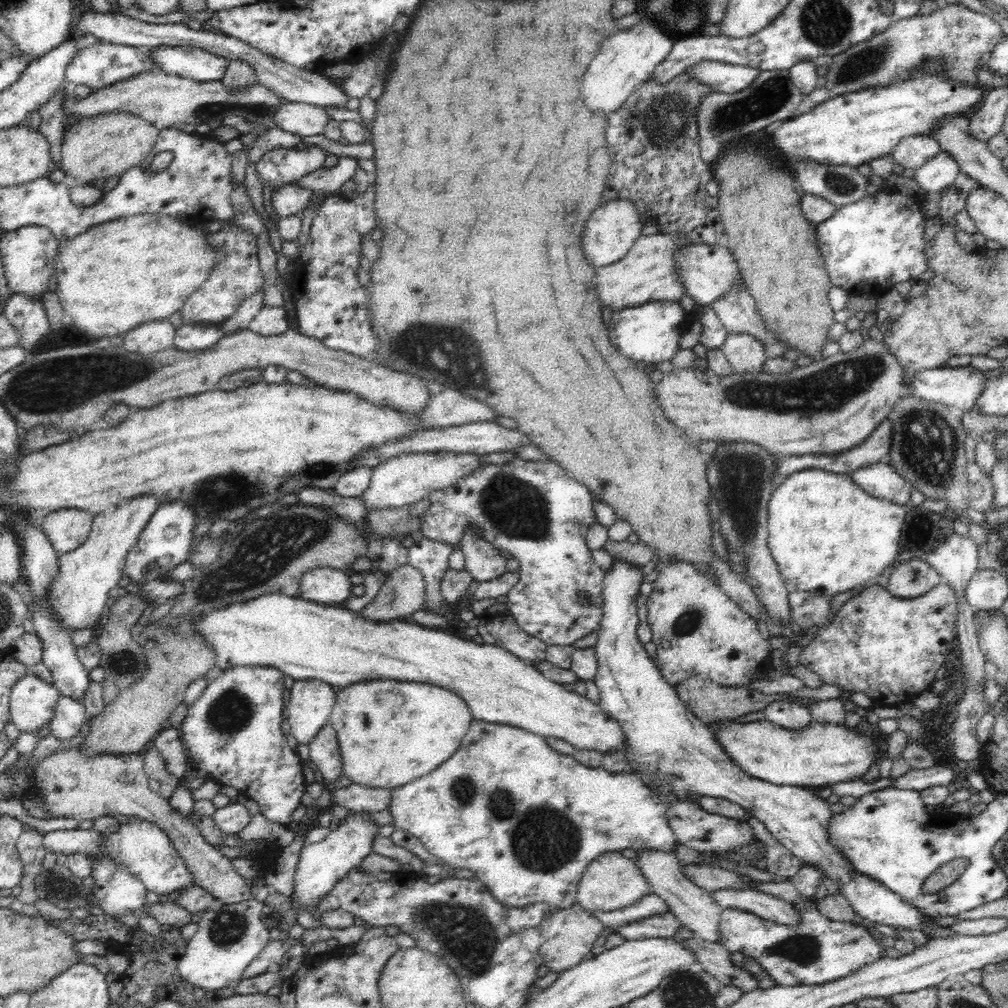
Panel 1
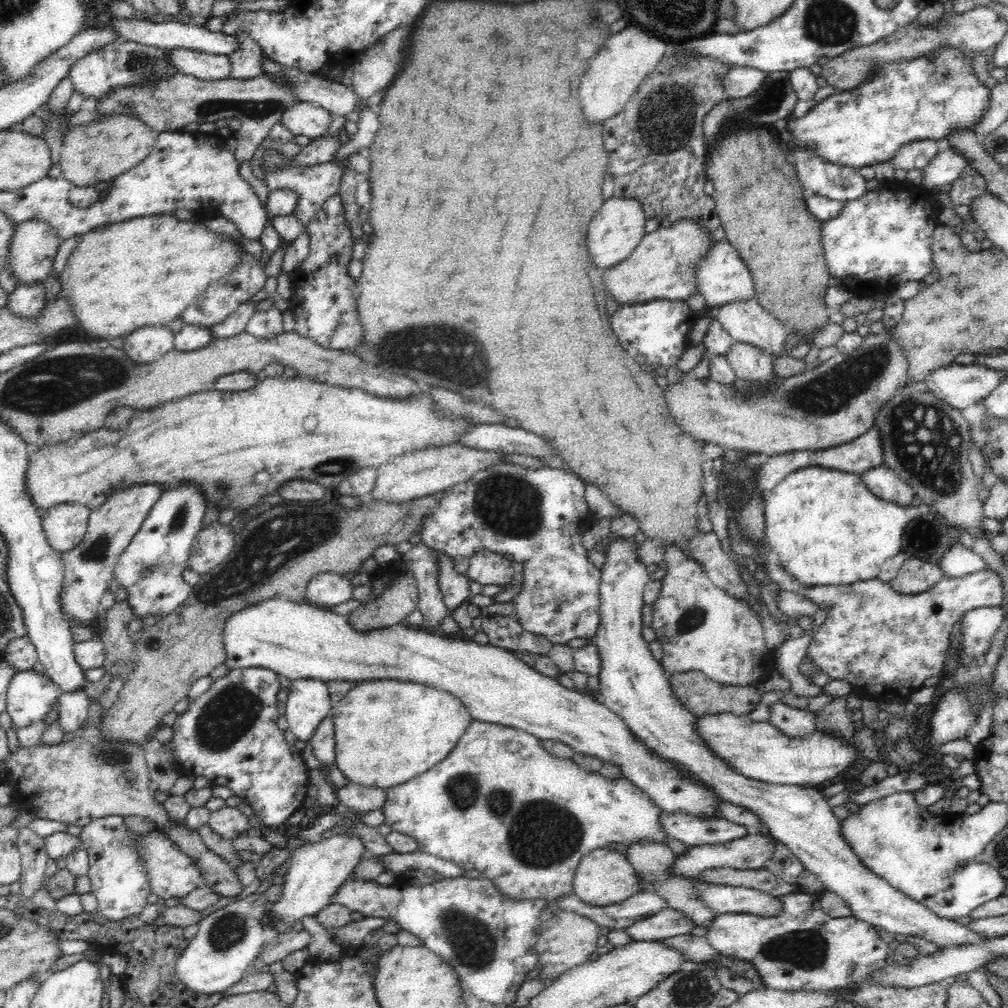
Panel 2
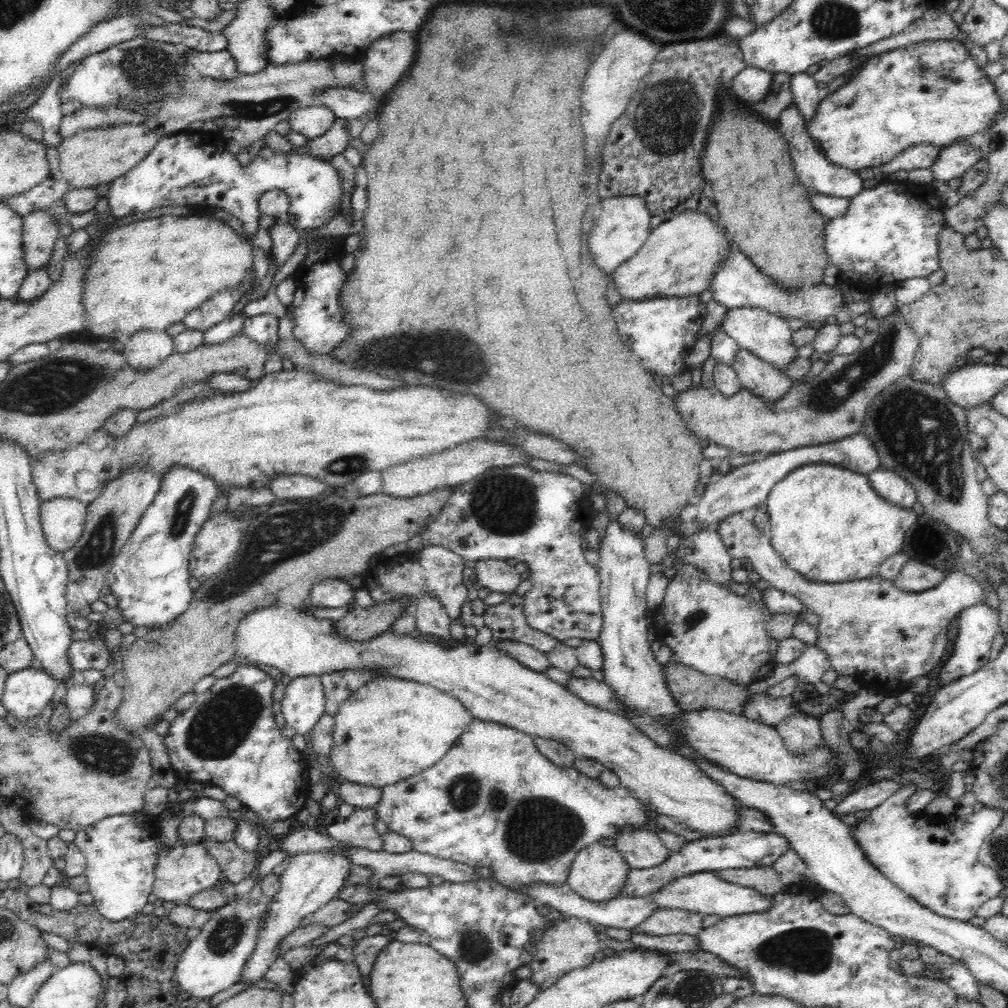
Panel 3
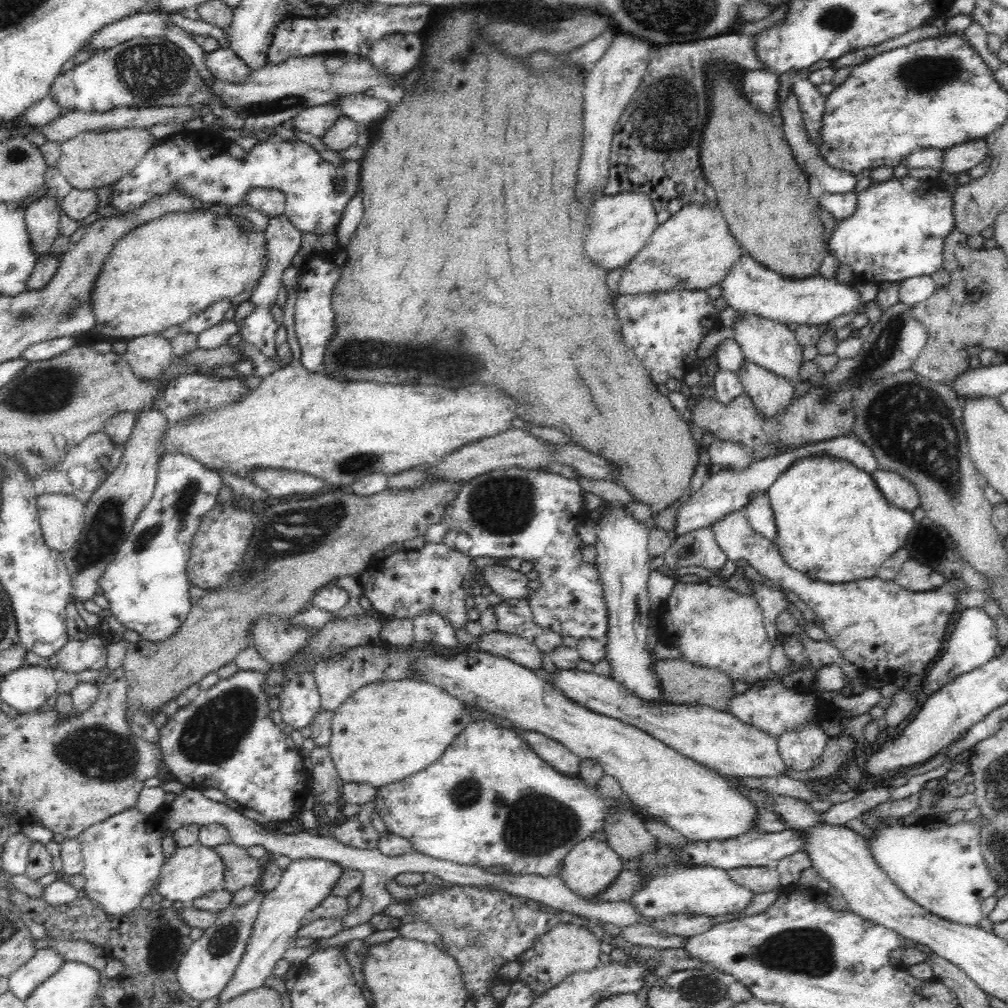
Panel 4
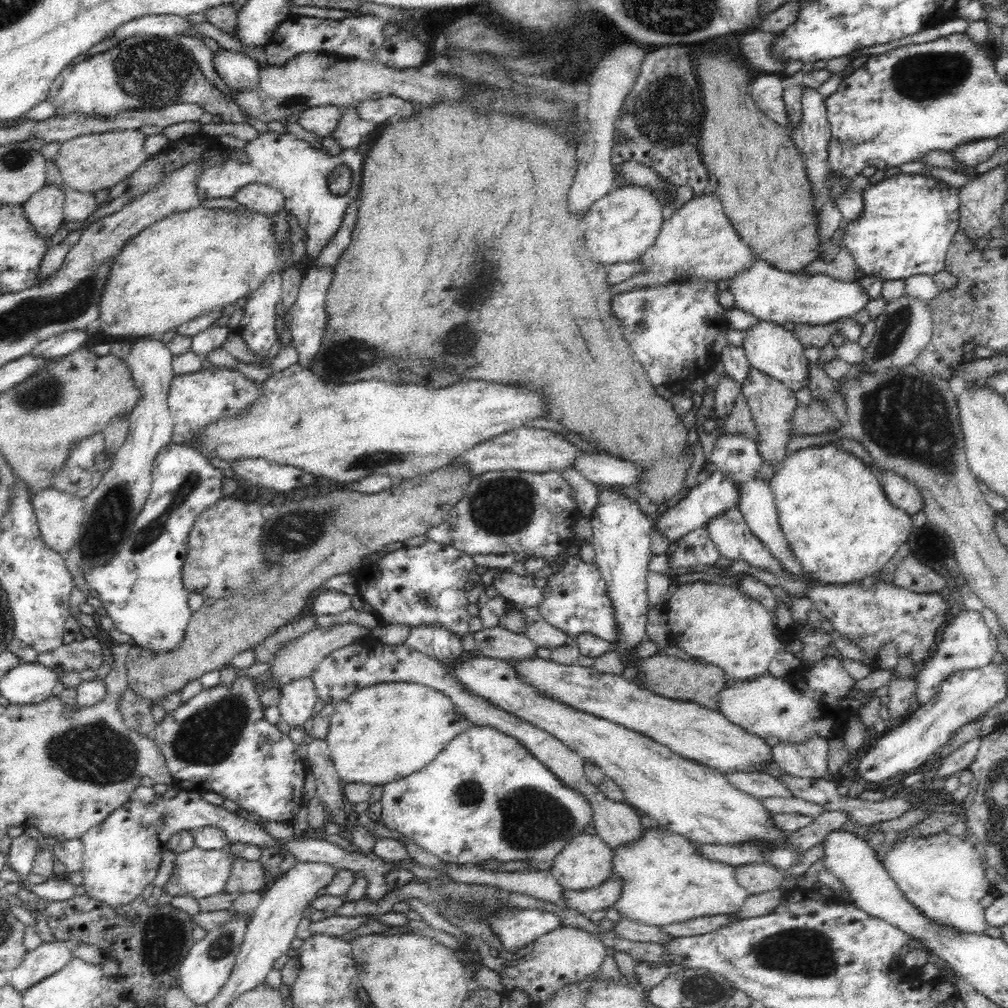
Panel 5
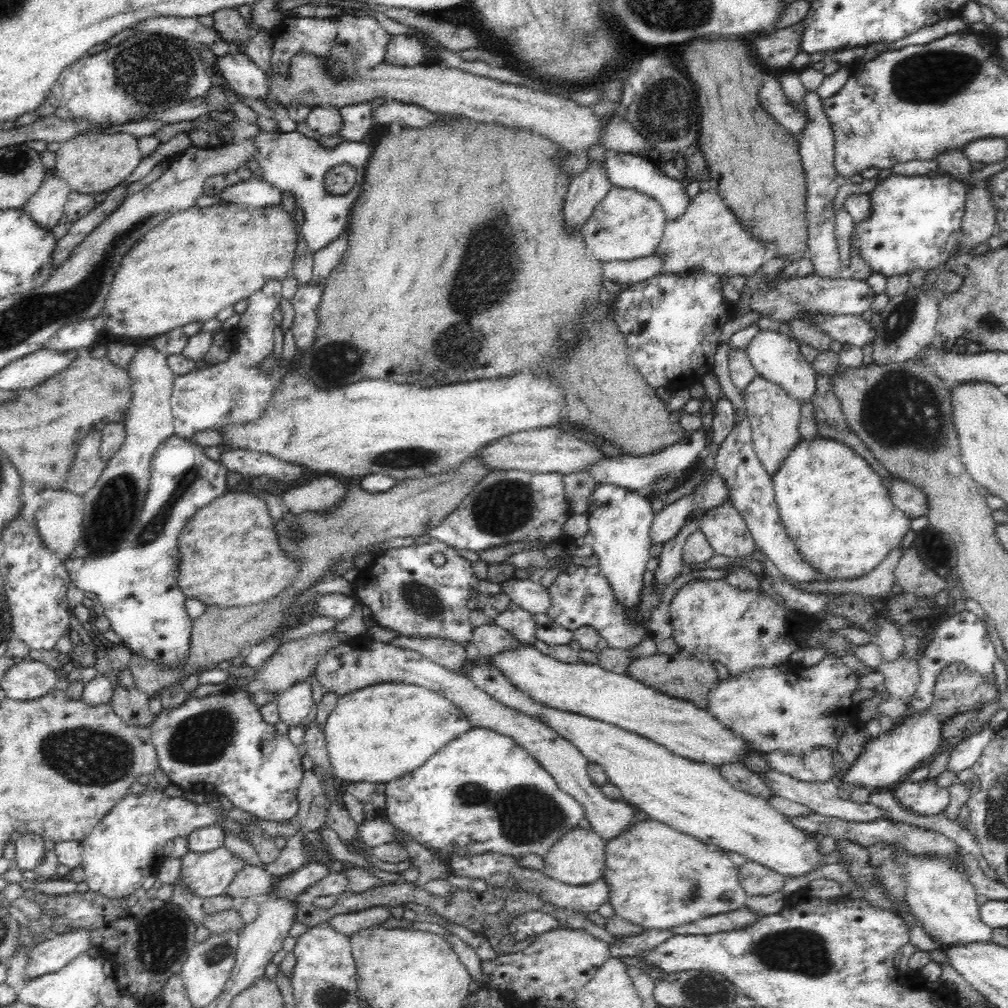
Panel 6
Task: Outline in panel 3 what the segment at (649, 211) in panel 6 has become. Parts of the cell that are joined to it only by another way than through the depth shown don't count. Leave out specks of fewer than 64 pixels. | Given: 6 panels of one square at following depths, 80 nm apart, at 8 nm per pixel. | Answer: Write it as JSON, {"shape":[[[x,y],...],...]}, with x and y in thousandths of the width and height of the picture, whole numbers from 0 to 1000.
{"shape":[[[635,194],[598,196],[594,212],[584,231],[584,253],[588,263],[594,268],[599,268],[599,271],[609,271],[609,268],[612,268],[618,260],[637,247],[648,228],[645,224],[647,215],[642,201]]]}

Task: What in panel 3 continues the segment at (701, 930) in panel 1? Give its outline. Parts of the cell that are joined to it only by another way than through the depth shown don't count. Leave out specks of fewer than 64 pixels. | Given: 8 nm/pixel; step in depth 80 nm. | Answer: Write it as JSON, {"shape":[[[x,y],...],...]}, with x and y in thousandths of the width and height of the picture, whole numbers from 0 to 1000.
{"shape":[[[621,821],[609,830],[610,842],[630,862],[657,857],[666,848],[651,826],[638,821]]]}

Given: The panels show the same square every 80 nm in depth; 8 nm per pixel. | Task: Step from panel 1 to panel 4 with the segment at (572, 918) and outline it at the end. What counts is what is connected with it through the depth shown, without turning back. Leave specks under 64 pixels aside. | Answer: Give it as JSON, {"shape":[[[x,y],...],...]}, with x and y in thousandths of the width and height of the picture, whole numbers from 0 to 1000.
{"shape":[[[555,914],[533,933],[530,939],[530,948],[526,952],[517,953],[518,959],[515,968],[513,971],[506,971],[505,974],[514,972],[522,975],[522,978],[525,978],[534,989],[552,976],[556,976],[560,970],[567,968],[567,966],[589,962],[589,960],[595,958],[595,946],[597,946],[595,937],[593,931],[582,920]]]}

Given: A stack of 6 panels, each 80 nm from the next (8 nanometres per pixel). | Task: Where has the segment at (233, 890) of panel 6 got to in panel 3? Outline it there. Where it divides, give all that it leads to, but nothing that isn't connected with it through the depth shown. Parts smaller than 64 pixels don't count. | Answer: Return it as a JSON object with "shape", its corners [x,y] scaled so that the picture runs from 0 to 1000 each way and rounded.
{"shape":[[[200,831],[198,834],[204,843],[219,857],[225,877],[236,877],[246,869],[253,868],[258,848],[244,844],[232,834],[214,835]]]}

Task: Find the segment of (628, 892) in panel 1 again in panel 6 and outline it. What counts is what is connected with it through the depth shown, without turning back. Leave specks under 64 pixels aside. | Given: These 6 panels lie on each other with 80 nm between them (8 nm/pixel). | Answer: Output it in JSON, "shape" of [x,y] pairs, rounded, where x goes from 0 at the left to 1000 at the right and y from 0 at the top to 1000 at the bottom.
{"shape":[[[567,821],[559,827],[544,843],[539,851],[540,866],[560,877],[579,879],[597,872],[600,862],[600,837],[602,835],[588,823]]]}

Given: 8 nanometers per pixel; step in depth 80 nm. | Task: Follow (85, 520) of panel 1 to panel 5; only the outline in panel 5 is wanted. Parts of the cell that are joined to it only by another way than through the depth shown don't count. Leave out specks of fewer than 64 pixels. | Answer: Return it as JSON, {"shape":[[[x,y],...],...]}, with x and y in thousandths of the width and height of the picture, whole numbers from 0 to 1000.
{"shape":[[[51,484],[36,488],[32,499],[41,535],[53,547],[64,550],[80,531],[82,495]]]}

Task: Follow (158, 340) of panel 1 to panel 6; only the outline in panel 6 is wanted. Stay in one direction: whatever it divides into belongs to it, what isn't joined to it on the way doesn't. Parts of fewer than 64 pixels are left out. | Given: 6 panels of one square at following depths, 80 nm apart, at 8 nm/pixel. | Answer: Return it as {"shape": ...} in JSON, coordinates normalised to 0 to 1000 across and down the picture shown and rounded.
{"shape":[[[141,343],[136,351],[131,355],[126,365],[131,381],[131,393],[126,405],[125,413],[122,417],[124,421],[124,438],[119,446],[108,456],[103,463],[97,478],[87,488],[81,491],[84,498],[84,509],[82,514],[82,530],[78,535],[73,547],[67,553],[69,554],[97,554],[111,547],[127,532],[130,523],[139,513],[150,478],[150,458],[155,445],[167,434],[174,429],[172,420],[173,412],[170,404],[170,389],[174,376],[173,370],[167,364],[165,355],[167,351],[157,349],[151,343]]]}

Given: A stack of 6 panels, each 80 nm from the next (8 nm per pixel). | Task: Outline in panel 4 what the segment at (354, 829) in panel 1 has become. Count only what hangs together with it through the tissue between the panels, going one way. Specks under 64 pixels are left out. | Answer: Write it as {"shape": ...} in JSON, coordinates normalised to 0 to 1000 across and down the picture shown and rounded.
{"shape":[[[319,851],[289,853],[281,863],[276,877],[262,888],[242,946],[236,956],[236,962],[232,964],[233,967],[228,971],[224,980],[215,988],[217,996],[222,996],[246,982],[262,978],[264,970],[270,967],[284,941],[291,938],[292,931],[299,921],[298,915],[302,911],[302,906],[311,903],[328,887],[340,863],[341,861],[336,857]]]}

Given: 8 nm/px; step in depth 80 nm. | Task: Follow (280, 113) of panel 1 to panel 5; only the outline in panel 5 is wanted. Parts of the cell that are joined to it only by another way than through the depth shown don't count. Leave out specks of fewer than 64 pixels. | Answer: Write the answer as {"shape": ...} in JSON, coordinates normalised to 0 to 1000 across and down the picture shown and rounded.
{"shape":[[[313,105],[299,111],[299,116],[295,120],[306,131],[322,136],[333,129],[339,112],[335,105]]]}

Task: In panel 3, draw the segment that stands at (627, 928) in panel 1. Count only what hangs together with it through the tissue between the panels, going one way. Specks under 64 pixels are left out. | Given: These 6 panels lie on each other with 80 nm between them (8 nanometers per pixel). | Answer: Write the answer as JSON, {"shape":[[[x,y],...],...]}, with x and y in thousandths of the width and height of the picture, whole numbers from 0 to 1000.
{"shape":[[[651,903],[628,923],[641,928],[661,929],[664,927],[691,928],[697,923],[698,909],[682,903]]]}

